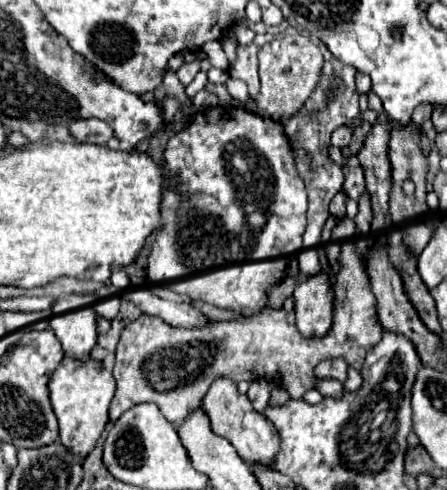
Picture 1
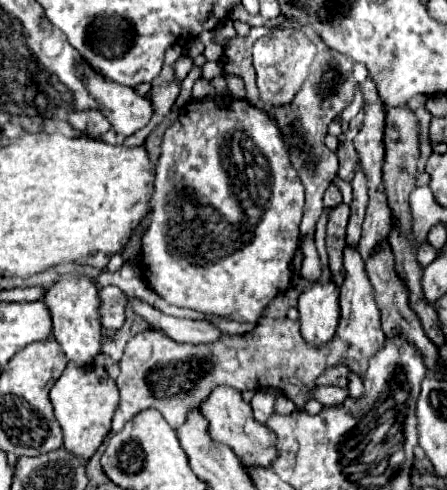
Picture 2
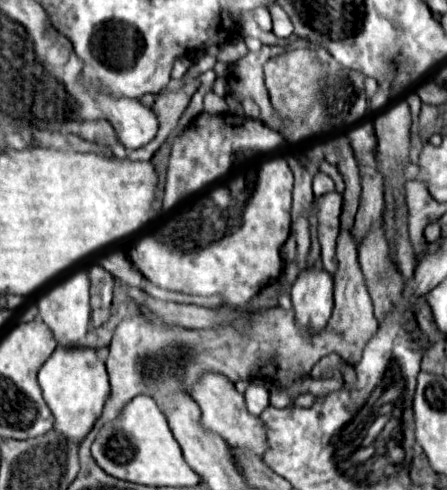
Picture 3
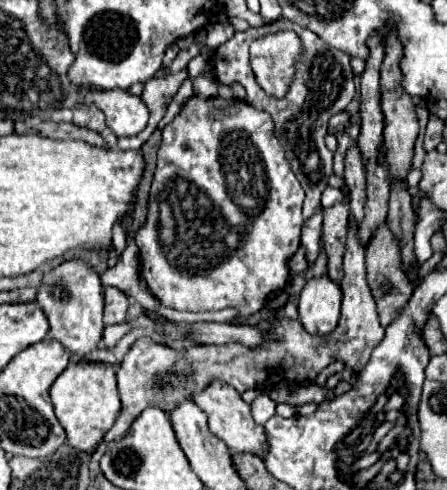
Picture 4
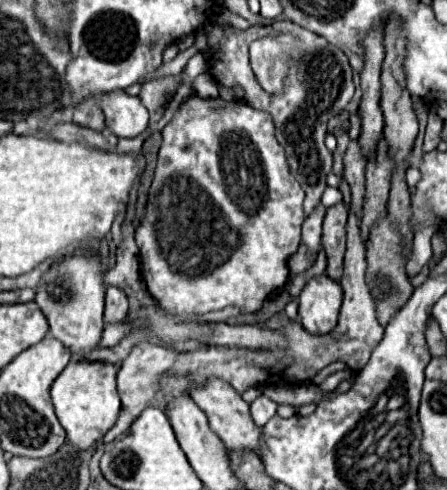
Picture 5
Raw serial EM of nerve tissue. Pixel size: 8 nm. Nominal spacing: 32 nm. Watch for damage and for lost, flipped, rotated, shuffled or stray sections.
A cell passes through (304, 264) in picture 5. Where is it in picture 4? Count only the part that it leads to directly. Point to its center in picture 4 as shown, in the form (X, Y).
(298, 263)

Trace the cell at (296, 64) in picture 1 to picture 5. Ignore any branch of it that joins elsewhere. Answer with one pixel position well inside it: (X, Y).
(269, 56)

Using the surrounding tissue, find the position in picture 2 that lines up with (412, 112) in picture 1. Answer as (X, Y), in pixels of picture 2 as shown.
(408, 100)

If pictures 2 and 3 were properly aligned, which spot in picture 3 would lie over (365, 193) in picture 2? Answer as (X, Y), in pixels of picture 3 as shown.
(358, 183)

